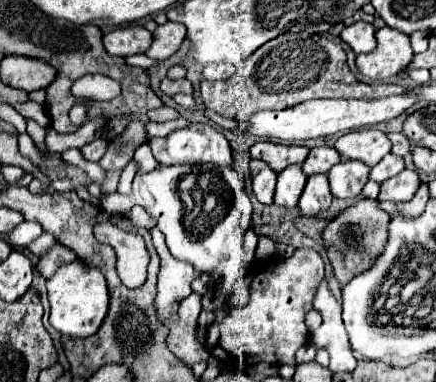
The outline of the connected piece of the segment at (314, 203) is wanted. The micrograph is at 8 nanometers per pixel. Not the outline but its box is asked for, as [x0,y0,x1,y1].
[298,174,332,216]

